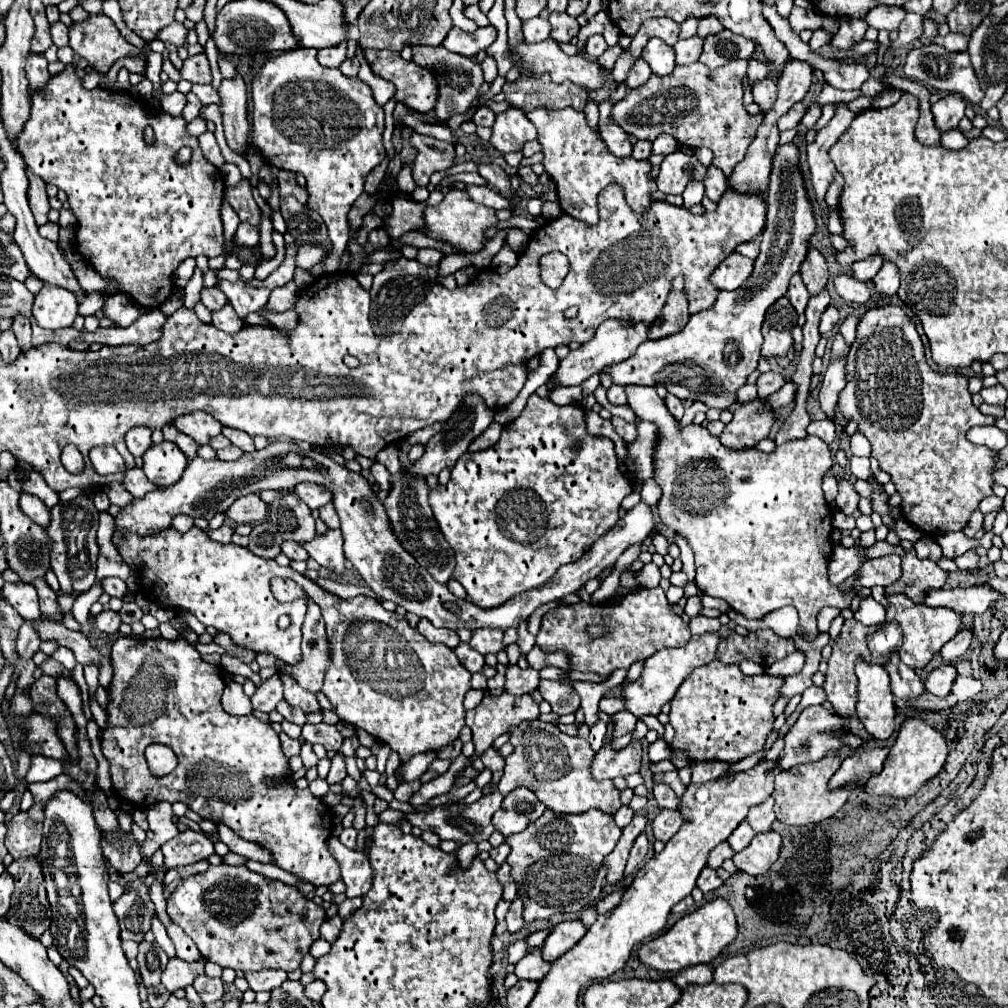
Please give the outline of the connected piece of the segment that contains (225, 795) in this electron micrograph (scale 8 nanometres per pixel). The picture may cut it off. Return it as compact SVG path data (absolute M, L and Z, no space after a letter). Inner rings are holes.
M120 636L112 646L112 668L114 678L108 690L108 728L102 730L102 752L110 762L112 784L118 796L136 808L148 808L162 800L184 802L198 816L214 824L226 824L240 838L268 850L272 862L294 874L300 882L330 886L340 880L340 866L326 846L332 828L332 810L308 788L296 790L292 782L294 772L270 722L258 720L254 715L233 716L222 710L220 696L226 686L222 670L202 662L196 649L182 637L175 641L160 638L159 642L140 642L138 638ZM148 744L166 744L174 750L178 766L172 774L158 778L150 772L144 756ZM264 780L274 780L274 792L268 790Z

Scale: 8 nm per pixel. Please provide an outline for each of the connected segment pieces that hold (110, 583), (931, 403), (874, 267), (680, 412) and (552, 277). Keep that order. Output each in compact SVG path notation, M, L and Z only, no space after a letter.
M106 578L102 584L104 584L104 592L108 596L114 596L114 598L122 598L126 594L126 590L128 590L124 580L120 580L120 578Z
M894 304L872 308L872 326L858 326L856 340L850 346L846 358L846 388L840 394L838 408L846 420L858 424L858 432L872 444L872 456L880 462L880 468L890 474L896 492L902 496L902 518L926 532L928 536L940 536L946 532L964 530L970 514L978 504L992 494L992 472L996 466L996 450L976 446L966 440L966 432L972 426L992 426L996 420L982 414L972 404L968 392L968 378L962 374L938 374L924 358L924 346L916 332L914 322L906 312Z
M866 258L852 266L852 278L856 278L858 282L868 282L878 274L880 268L882 268L882 258Z
M666 394L664 402L666 402L668 412L670 412L674 418L678 418L678 420L680 420L680 418L684 416L684 406L682 406L682 402L680 402L674 394Z
M550 252L540 258L540 276L542 282L550 288L558 288L566 278L568 270L570 270L570 262L560 252Z

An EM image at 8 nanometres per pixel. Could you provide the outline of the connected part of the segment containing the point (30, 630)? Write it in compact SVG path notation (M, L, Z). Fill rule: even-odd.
M38 618L34 622L26 620L22 626L20 626L20 632L18 632L18 640L16 640L16 654L20 658L32 658L38 650L40 650L40 640L38 640L38 634L34 634L34 624L38 622L44 622L48 618Z

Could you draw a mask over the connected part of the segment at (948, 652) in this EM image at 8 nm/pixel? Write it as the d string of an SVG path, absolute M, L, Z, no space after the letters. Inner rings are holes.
M964 626L954 638L952 638L952 642L948 642L944 648L942 648L942 656L944 656L944 660L948 662L948 660L956 660L958 656L962 656L966 650L968 650L968 646L970 646L970 642L972 642L972 628L970 626Z

